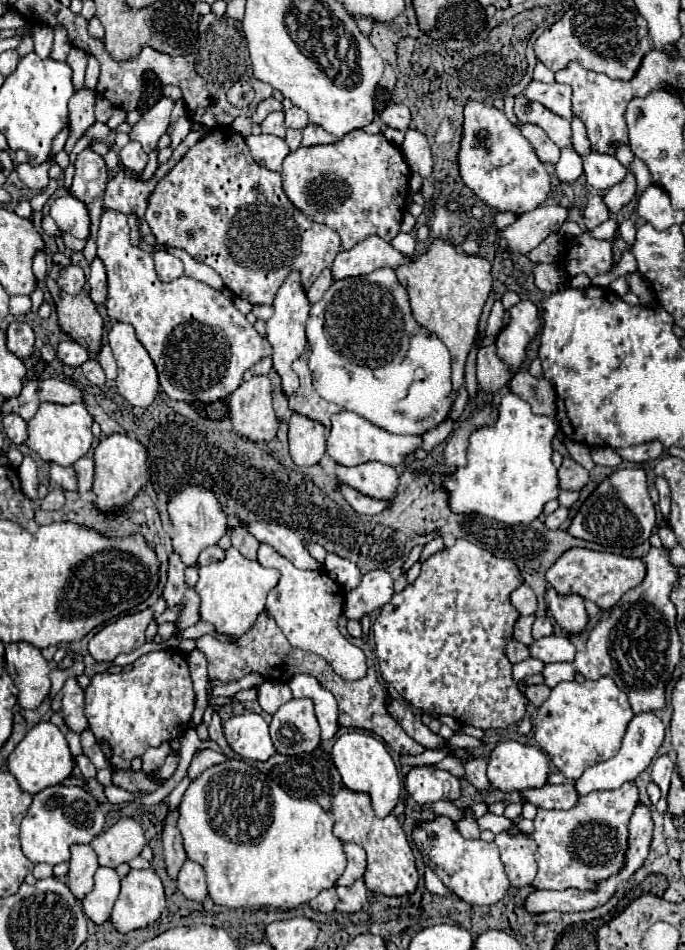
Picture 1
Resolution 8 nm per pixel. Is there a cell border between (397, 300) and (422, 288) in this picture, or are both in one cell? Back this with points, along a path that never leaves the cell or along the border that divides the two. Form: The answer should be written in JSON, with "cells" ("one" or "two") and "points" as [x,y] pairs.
{"cells":"two","points":[[395,270],[397,280],[401,283],[401,286],[407,289],[413,318],[431,336],[436,336],[441,340]]}

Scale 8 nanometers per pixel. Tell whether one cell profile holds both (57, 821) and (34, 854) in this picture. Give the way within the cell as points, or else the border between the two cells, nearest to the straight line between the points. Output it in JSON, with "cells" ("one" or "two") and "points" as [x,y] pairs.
{"cells":"one","points":[[47,837]]}

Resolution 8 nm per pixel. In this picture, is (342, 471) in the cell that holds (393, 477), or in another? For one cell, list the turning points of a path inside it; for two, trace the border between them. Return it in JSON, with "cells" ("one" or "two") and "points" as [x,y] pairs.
{"cells":"one","points":[[364,486]]}

